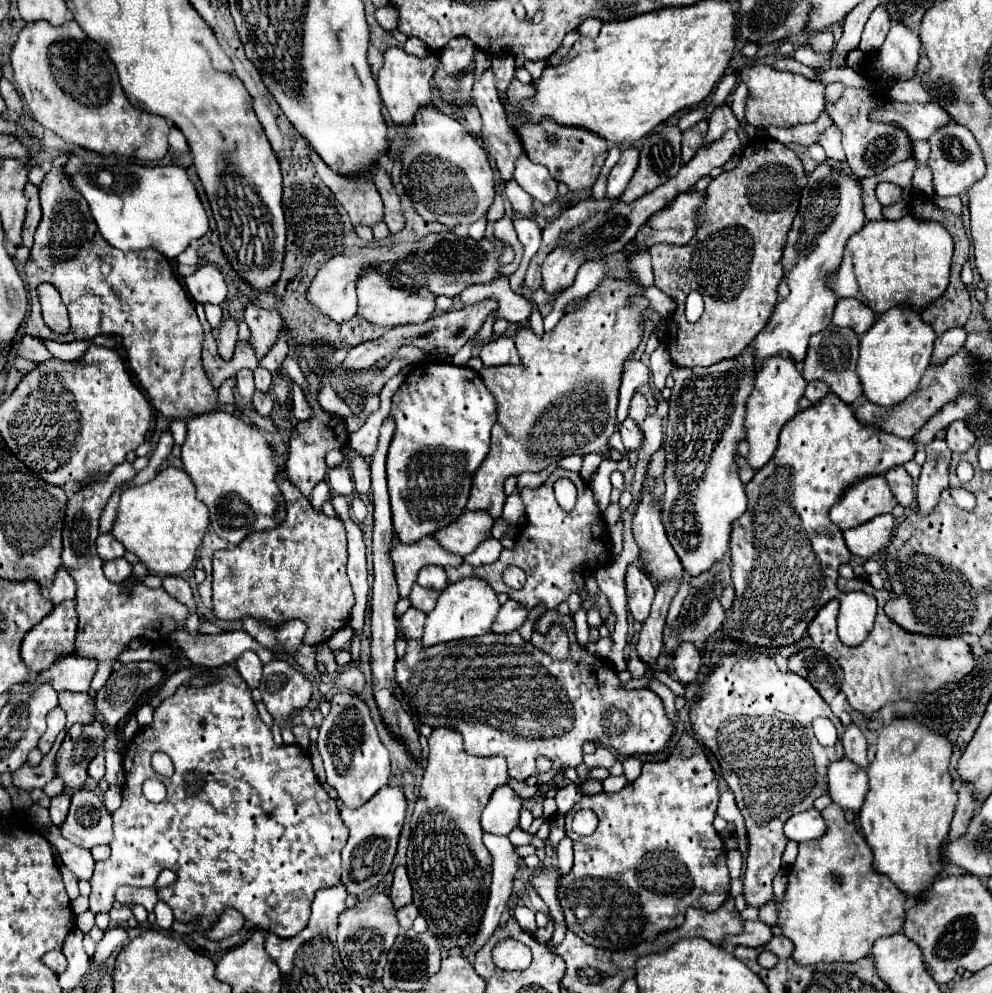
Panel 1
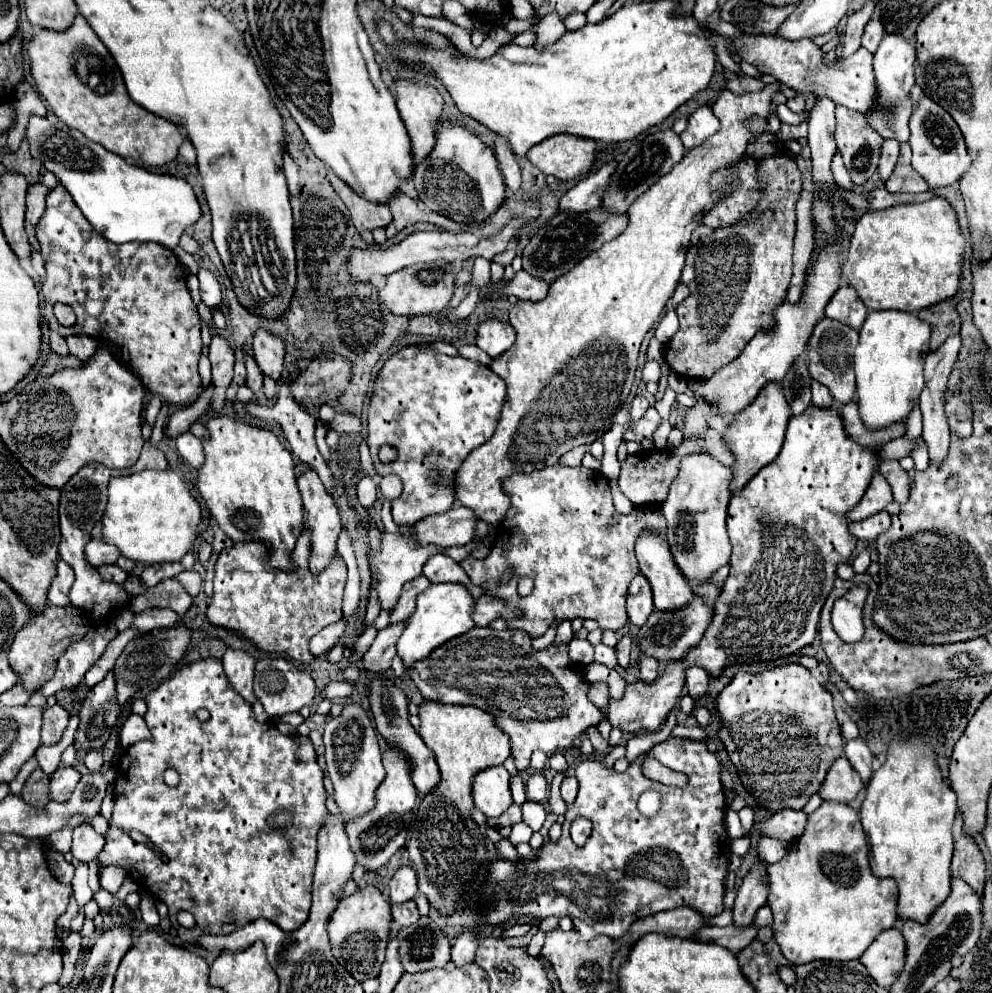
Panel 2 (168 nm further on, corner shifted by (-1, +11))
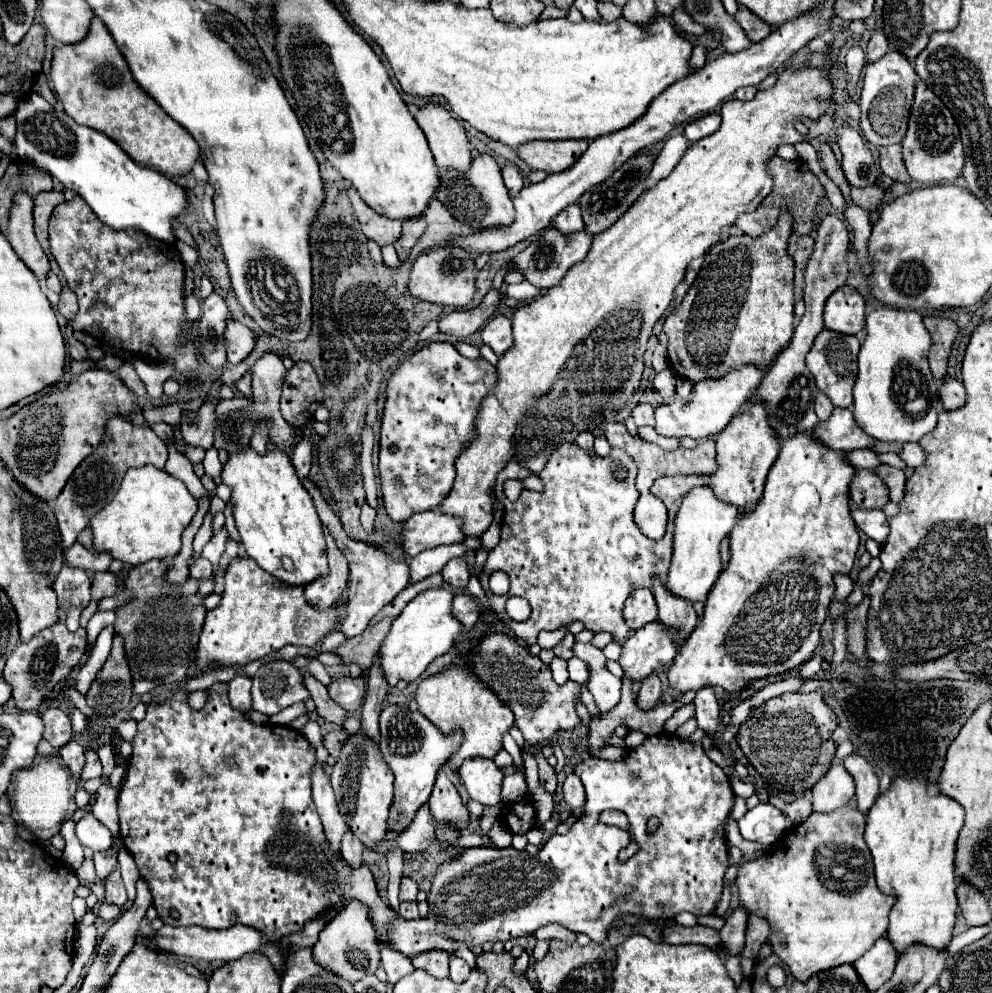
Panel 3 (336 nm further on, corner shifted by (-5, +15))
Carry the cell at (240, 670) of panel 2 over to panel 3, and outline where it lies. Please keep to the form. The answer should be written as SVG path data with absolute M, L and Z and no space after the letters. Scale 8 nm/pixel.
M237 674L229 682L229 700L233 708L239 708L241 712L251 710L251 678L245 674Z

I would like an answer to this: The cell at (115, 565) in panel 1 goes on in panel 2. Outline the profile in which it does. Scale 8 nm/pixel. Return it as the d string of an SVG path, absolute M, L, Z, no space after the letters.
M109 564L107 568L99 568L99 574L103 576L103 580L115 582L115 584L123 584L127 580L127 572L121 570L117 564Z

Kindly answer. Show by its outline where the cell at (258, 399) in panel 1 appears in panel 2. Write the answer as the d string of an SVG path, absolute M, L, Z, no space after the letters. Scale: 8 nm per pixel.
M247 354L247 386L253 392L259 392L263 388L263 374L259 372L259 368L257 368L251 354Z

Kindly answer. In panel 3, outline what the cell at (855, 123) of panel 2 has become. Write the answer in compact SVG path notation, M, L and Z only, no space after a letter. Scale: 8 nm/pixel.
M845 122L837 130L837 144L843 152L843 172L851 186L873 186L877 180L877 162L863 136Z

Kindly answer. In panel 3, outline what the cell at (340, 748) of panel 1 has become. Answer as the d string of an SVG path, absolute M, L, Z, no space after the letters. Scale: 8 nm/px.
M357 732L343 742L341 754L333 766L331 784L337 796L339 812L349 824L351 832L369 848L375 848L379 840L385 838L387 814L393 800L393 772L383 760L379 746L373 738Z

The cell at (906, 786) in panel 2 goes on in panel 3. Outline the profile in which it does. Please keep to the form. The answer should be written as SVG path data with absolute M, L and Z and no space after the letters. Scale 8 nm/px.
M897 776L867 812L865 842L873 854L877 886L897 896L889 914L887 938L901 954L909 944L921 942L945 948L957 920L955 842L963 826L963 806L943 794L931 794L929 784Z

